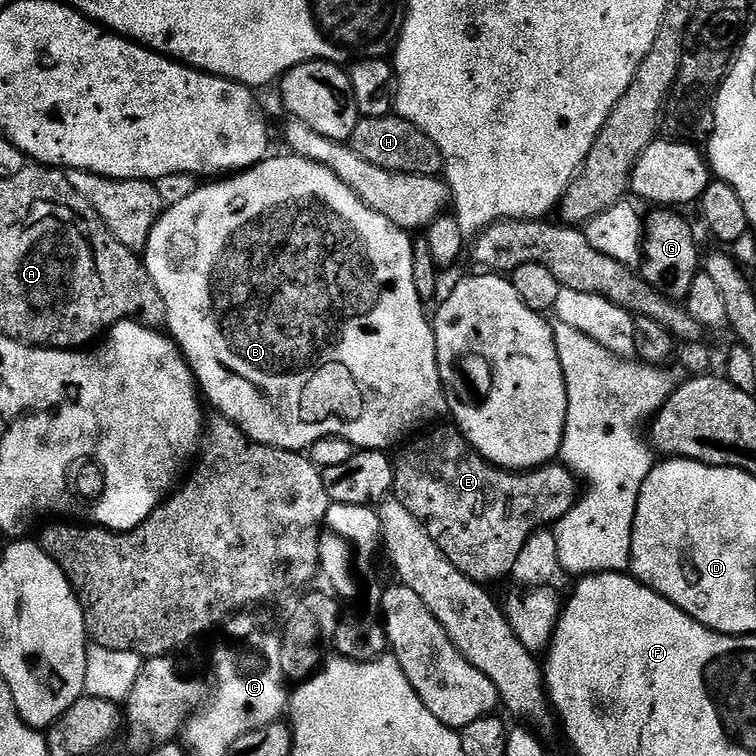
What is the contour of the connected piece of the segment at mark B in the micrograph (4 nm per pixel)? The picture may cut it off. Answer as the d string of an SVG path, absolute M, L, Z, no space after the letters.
M273 155L271 158L263 159L259 164L255 164L253 168L239 174L232 174L227 178L220 178L215 182L205 183L208 184L205 188L204 185L197 187L196 191L188 193L188 196L182 202L165 207L161 211L160 219L156 221L155 226L150 230L148 244L142 249L142 259L144 269L150 274L150 278L160 295L160 301L164 303L164 322L167 335L176 341L177 348L180 349L180 353L188 361L188 366L192 369L192 375L196 378L203 399L207 403L209 400L216 407L213 409L219 415L225 416L230 423L237 424L248 435L249 440L257 444L265 444L271 448L285 448L291 452L304 452L311 449L312 444L318 442L323 436L340 436L344 440L348 440L352 444L353 449L356 450L389 450L388 448L392 447L395 449L401 443L399 440L403 436L409 435L408 437L411 437L413 434L419 433L425 426L436 422L431 422L431 420L438 419L440 415L445 415L446 412L446 397L444 386L440 382L440 367L438 366L438 354L436 353L436 334L433 325L430 323L429 313L428 316L424 313L424 308L426 308L425 301L420 299L418 290L414 290L413 237L408 237L411 235L405 229L394 226L394 222L390 222L390 218L378 214L378 210L367 208L356 197L354 190L350 190L350 186L346 186L346 182L339 180L326 166L322 166L318 162L310 162L301 156L283 155L276 157Z

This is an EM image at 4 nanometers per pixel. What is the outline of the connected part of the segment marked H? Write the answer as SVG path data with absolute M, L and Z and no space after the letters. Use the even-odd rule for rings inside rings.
M389 114L382 118L362 118L354 130L350 147L366 162L374 162L382 170L440 176L444 170L444 159L434 142L418 126L406 122L401 116Z

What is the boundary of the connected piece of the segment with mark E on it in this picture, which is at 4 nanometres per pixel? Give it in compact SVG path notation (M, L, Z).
M435 428L428 430L433 432L425 431L416 438L421 440L413 439L409 448L399 449L400 457L395 457L392 477L398 502L402 502L402 506L406 506L406 510L410 510L410 514L414 514L414 518L426 526L426 534L438 542L438 550L442 550L442 554L454 562L458 571L471 580L489 582L488 580L500 580L503 576L513 575L522 548L530 542L532 535L537 530L555 526L576 505L582 495L581 481L571 468L565 468L560 462L545 464L542 468L528 470L523 474L501 470L489 464L468 443L459 428Z

